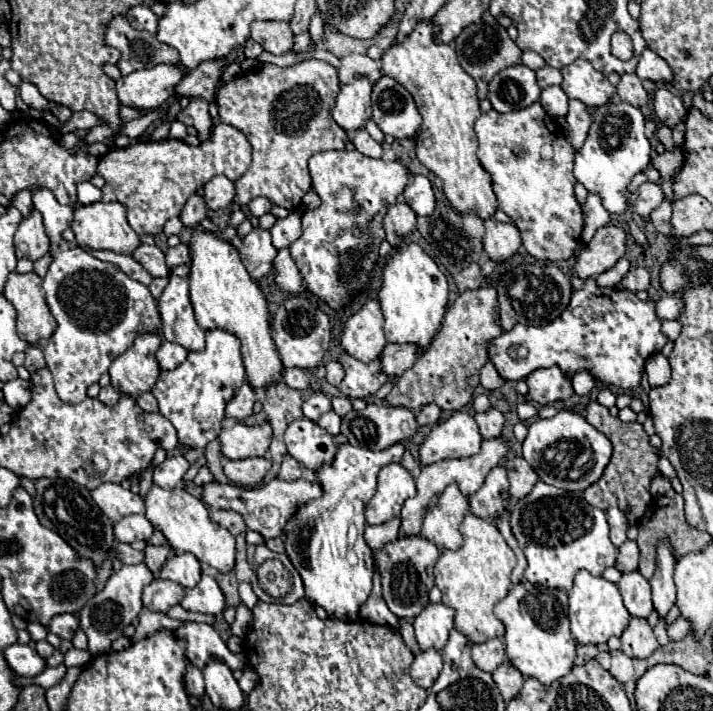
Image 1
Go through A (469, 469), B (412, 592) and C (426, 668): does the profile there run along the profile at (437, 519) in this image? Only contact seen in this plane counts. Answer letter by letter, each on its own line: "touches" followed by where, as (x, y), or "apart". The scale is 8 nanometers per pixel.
A: touches (438, 498)
B: touches (431, 542)
C: apart

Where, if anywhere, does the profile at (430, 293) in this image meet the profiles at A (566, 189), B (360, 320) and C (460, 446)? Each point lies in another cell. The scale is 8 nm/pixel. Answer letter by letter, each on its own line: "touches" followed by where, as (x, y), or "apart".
A: apart
B: touches (383, 320)
C: apart

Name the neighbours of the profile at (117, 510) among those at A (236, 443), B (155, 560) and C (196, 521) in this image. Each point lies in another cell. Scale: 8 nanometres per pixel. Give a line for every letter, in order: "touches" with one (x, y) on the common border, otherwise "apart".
A: apart
B: apart
C: touches (144, 505)

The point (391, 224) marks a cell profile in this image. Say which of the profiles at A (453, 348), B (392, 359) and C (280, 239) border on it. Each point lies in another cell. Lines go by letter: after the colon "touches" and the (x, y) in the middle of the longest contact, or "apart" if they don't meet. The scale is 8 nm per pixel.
A: apart
B: apart
C: apart

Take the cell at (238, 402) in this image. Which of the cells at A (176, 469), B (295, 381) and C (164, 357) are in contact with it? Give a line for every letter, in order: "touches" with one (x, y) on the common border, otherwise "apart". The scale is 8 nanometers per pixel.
A: apart
B: apart
C: apart

